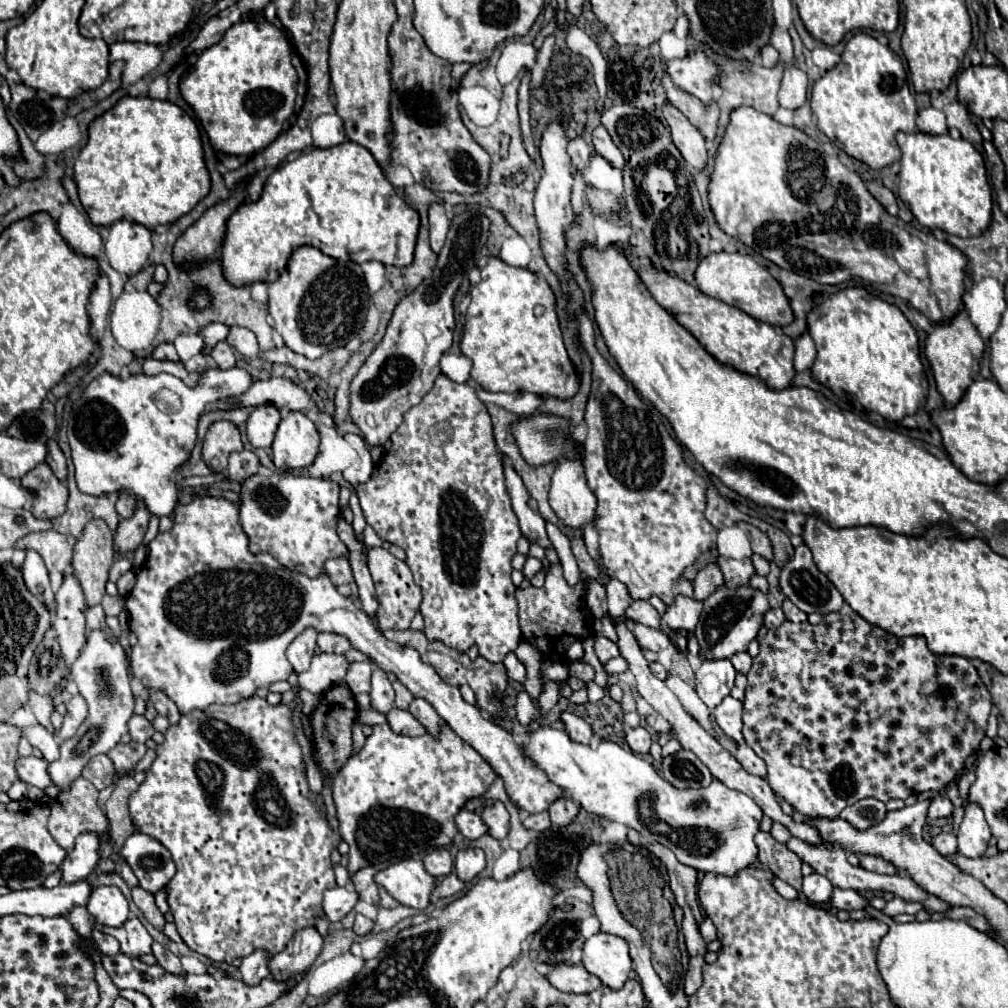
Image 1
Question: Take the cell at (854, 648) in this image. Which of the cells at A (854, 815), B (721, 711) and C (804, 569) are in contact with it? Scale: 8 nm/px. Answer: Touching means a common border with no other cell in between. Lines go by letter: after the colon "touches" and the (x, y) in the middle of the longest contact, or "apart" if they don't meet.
A: touches (861, 799)
B: touches (742, 721)
C: touches (831, 611)

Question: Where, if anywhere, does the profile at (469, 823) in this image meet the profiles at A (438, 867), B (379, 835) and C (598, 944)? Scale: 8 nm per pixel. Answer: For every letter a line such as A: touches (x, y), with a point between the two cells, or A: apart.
A: apart
B: touches (454, 820)
C: apart

